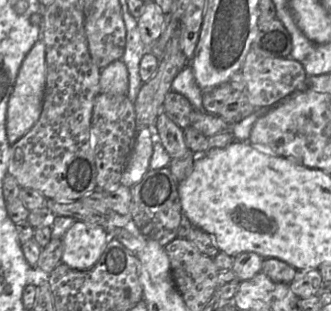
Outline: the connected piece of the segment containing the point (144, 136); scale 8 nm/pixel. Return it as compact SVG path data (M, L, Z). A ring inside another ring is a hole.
M149 126L139 128L134 140L134 148L121 176L121 185L134 186L149 170L149 163L153 153L151 136Z

